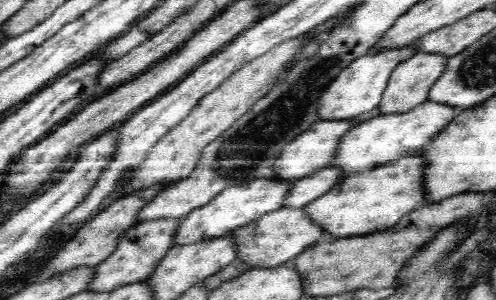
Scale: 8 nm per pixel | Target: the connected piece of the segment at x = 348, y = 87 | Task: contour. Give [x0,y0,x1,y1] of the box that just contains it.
[316,39,419,120]

